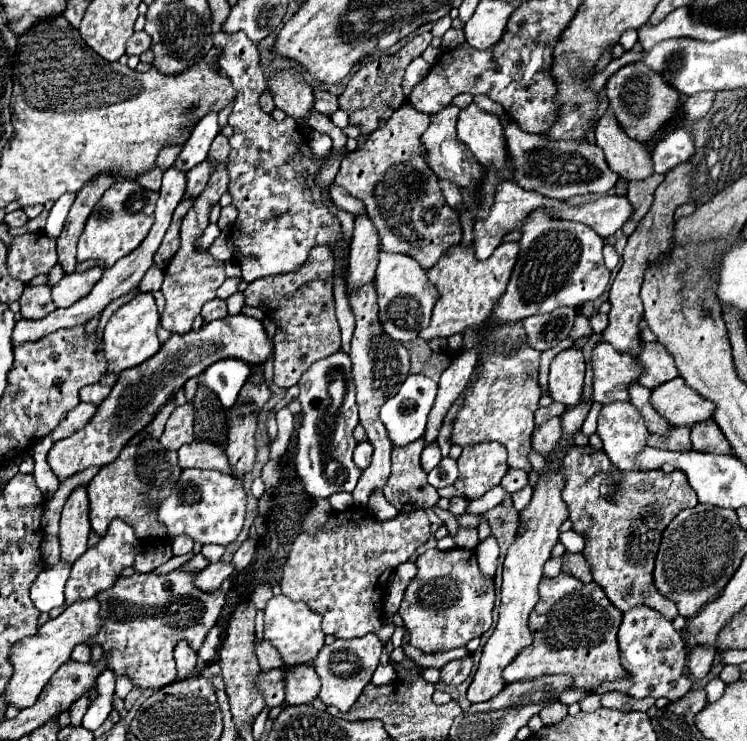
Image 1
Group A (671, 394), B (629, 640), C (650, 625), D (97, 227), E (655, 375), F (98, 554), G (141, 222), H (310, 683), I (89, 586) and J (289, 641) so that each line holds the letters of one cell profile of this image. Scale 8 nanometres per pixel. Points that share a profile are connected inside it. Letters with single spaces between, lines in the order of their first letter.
A
B C
D G
E
F I
H
J

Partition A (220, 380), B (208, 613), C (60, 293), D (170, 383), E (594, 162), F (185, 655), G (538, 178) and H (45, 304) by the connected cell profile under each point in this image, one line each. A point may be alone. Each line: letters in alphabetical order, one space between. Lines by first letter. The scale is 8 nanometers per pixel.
A
B
C
D
E G
F
H

